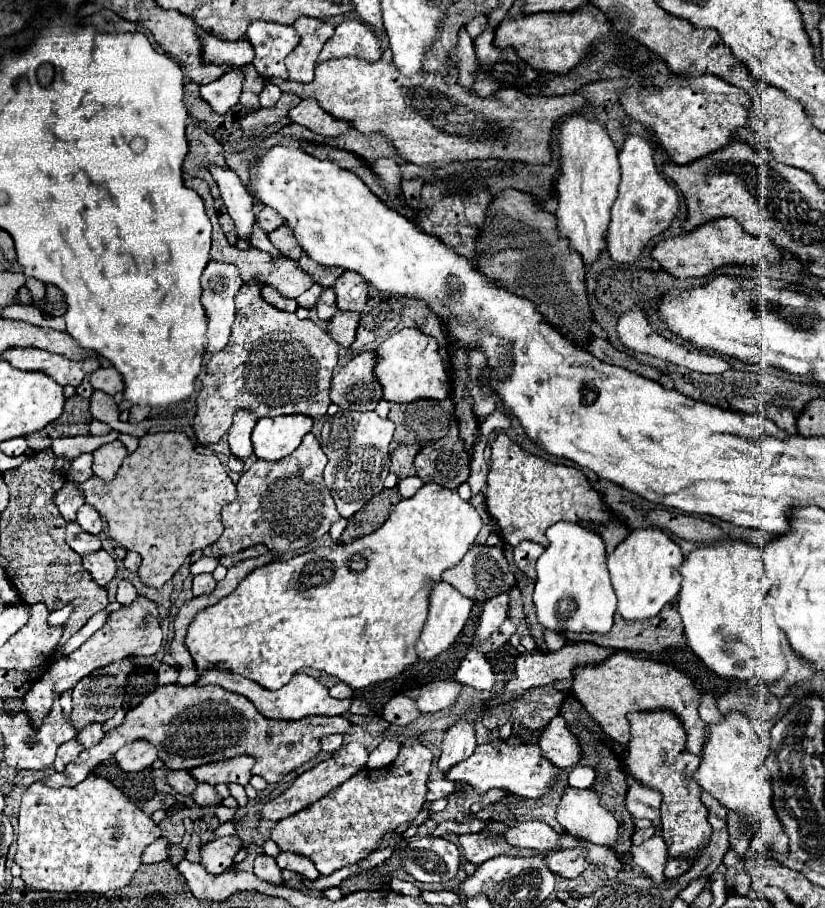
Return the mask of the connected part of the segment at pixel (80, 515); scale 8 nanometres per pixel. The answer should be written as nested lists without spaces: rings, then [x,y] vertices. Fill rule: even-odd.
[[[83,505],[79,511],[77,511],[77,523],[87,531],[87,533],[93,533],[93,535],[99,535],[103,531],[103,521],[97,513],[95,507],[91,505]]]

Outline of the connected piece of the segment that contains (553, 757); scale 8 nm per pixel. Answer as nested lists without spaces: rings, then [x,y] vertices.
[[[561,715],[553,717],[539,733],[537,745],[541,749],[541,755],[549,759],[555,767],[571,767],[577,763],[581,751],[577,745],[577,739],[571,735],[571,731],[565,725],[565,719]]]

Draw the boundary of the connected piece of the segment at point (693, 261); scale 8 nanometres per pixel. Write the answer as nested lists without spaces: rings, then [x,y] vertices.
[[[719,217],[719,219],[709,219],[707,223],[699,225],[693,231],[685,231],[681,235],[673,235],[659,241],[651,249],[651,257],[657,259],[667,273],[685,279],[685,277],[707,275],[715,267],[725,263],[743,263],[743,265],[753,263],[759,267],[769,267],[773,263],[779,263],[781,253],[771,241],[747,235],[733,217]]]

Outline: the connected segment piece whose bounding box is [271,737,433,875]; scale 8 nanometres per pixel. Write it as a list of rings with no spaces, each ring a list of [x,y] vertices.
[[[407,737],[391,765],[383,769],[363,769],[299,813],[279,819],[271,829],[271,839],[281,851],[309,857],[321,875],[331,875],[345,865],[357,863],[375,849],[375,843],[389,829],[411,823],[421,813],[431,761],[431,749],[417,737]]]

